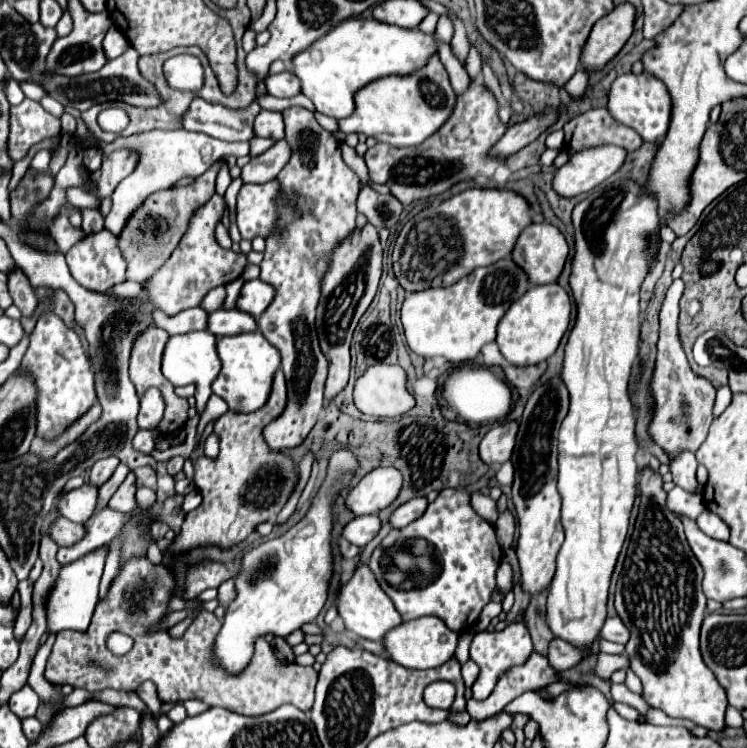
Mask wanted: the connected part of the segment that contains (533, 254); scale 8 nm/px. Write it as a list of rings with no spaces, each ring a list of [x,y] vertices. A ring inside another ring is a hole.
[[[532,223],[518,237],[512,259],[528,273],[530,285],[546,285],[558,281],[568,251],[568,243],[558,227]]]

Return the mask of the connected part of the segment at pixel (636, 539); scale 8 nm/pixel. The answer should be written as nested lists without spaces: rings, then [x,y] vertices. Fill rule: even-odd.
[[[642,467],[638,491],[640,491],[638,519],[628,545],[624,571],[620,573],[616,583],[616,611],[632,635],[630,641],[626,643],[630,667],[642,681],[642,697],[646,699],[648,705],[652,705],[654,709],[662,709],[670,717],[690,719],[706,729],[720,731],[724,727],[724,711],[728,705],[726,693],[700,655],[700,625],[706,615],[706,597],[700,587],[702,567],[688,547],[680,517],[674,515],[666,505],[662,477],[650,467]]]

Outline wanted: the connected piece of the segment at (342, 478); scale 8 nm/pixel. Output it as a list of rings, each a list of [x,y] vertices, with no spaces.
[[[336,449],[328,459],[326,477],[312,499],[310,511],[292,529],[288,529],[288,533],[278,539],[270,539],[244,555],[242,571],[236,577],[238,597],[226,609],[222,629],[214,643],[214,657],[228,673],[236,675],[248,665],[256,637],[266,633],[286,637],[318,617],[326,603],[334,573],[332,505],[336,497],[352,485],[358,469],[360,461],[350,449]]]

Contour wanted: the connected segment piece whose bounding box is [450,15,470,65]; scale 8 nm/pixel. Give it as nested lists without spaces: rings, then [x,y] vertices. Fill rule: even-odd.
[[[450,15],[450,19],[452,19],[454,29],[456,29],[450,47],[452,47],[454,55],[456,55],[456,57],[462,61],[462,65],[464,65],[464,63],[466,63],[466,57],[468,57],[468,51],[470,51],[470,43],[468,43],[468,39],[466,39],[466,29],[464,29],[462,21],[460,21],[456,15]]]

